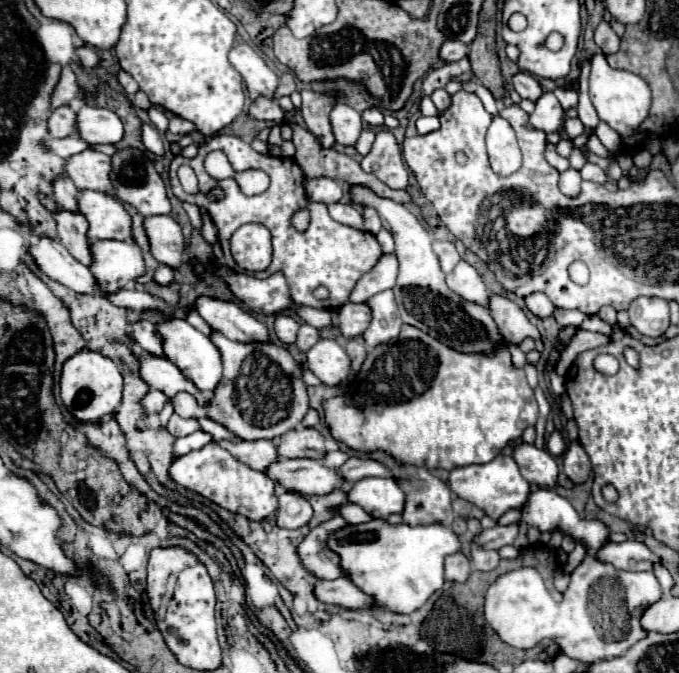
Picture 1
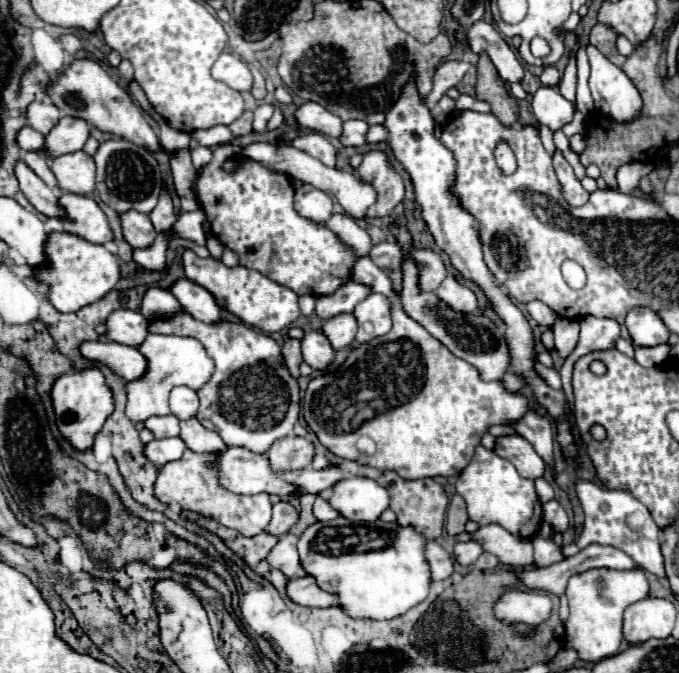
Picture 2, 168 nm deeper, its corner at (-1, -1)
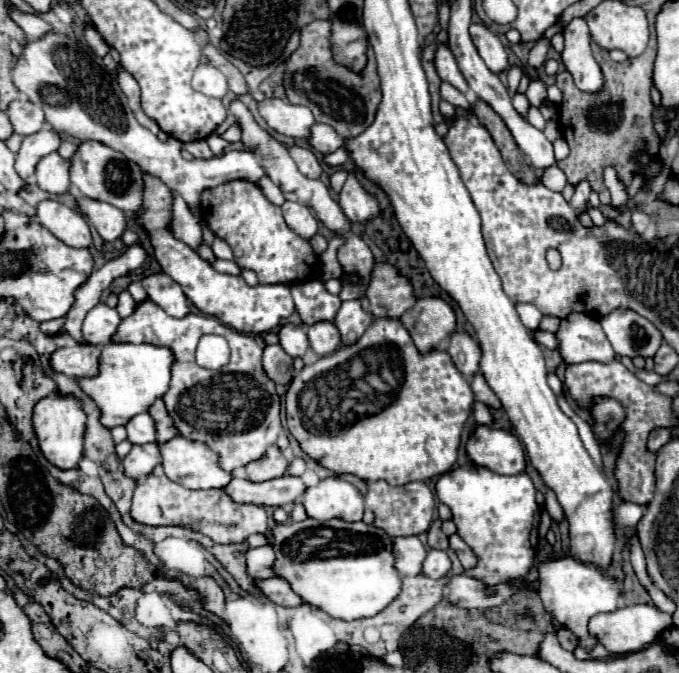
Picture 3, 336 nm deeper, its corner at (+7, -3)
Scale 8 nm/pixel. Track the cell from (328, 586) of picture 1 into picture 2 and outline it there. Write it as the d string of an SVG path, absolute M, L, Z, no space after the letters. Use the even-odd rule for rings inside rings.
M310 575L290 579L286 585L286 593L288 593L290 601L294 601L296 605L304 605L304 607L332 607L332 605L336 605L336 595L322 591Z

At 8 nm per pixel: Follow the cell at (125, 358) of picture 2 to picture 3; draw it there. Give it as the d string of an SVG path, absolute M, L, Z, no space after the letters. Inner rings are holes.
M74 345L56 349L50 357L54 371L68 377L96 377L100 367L100 349L96 345Z

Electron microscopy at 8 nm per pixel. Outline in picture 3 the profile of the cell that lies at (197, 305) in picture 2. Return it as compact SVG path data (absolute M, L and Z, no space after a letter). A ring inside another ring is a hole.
M166 273L148 275L142 279L142 285L144 285L148 297L156 305L160 305L168 315L186 317L188 313L192 313L188 297L180 289L180 285L176 285L176 281L172 281L172 277L168 277Z

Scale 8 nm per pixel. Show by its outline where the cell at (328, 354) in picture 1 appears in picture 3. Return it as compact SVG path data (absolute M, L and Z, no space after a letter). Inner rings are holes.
M288 323L278 331L278 337L280 337L280 345L284 347L284 351L290 357L304 357L306 351L310 349L310 341L308 341L306 329L302 325Z

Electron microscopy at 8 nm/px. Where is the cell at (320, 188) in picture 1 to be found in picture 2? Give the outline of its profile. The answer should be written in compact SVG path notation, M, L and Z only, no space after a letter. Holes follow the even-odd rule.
M302 185L294 193L294 207L304 219L312 219L312 223L326 223L332 215L332 199L328 193L314 189L312 185Z

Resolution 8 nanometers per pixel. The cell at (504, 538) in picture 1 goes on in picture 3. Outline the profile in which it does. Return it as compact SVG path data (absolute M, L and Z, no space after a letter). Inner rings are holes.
M430 549L428 557L424 561L424 575L432 577L432 579L440 579L444 575L448 575L452 569L452 561L446 555L446 551L440 549Z

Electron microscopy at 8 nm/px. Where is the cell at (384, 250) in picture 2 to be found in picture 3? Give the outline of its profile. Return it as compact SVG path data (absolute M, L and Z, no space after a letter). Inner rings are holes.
M376 263L366 289L370 311L374 317L400 317L416 303L416 293L410 277L402 275L392 263Z

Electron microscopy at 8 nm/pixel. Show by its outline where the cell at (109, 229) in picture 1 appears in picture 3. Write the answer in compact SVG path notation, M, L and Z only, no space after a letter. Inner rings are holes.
M42 201L38 205L38 221L62 243L74 249L90 247L92 233L88 221L74 209L58 203L58 201Z

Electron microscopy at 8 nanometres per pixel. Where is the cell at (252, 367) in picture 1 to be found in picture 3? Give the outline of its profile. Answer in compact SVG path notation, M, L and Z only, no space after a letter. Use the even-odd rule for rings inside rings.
M144 301L136 311L122 319L120 333L116 341L132 343L152 343L168 345L176 353L176 369L172 369L172 385L164 395L164 403L182 437L204 441L216 453L220 453L220 465L234 471L246 467L248 463L260 459L268 445L274 445L280 431L280 395L276 393L276 383L266 375L262 367L262 347L248 335L238 333L236 329L220 323L216 317L202 313L190 313L188 317L176 319L160 309L152 301ZM206 333L222 335L230 349L230 363L220 371L208 371L196 365L196 347L198 339Z

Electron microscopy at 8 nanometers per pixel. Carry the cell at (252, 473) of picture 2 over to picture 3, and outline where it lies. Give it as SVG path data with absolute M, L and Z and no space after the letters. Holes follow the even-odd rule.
M174 437L172 441L168 441L168 445L160 445L160 451L164 457L162 465L164 465L166 475L172 481L176 481L188 489L224 489L232 481L232 473L228 473L220 467L218 453L202 441Z

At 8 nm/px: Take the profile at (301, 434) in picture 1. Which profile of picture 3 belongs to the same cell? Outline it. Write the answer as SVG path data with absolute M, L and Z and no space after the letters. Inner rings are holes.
M270 445L258 461L252 461L246 465L246 473L250 481L268 481L274 477L282 477L288 471L288 461L282 455L280 447Z

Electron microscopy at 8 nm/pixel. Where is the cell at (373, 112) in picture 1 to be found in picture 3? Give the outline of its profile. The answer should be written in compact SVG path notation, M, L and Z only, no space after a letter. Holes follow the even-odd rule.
M316 125L316 129L312 129L312 137L308 139L310 147L314 151L318 151L318 153L324 153L324 155L332 153L332 151L336 151L340 147L344 147L344 141L346 139L342 139L336 133L336 129L330 127L330 125Z

